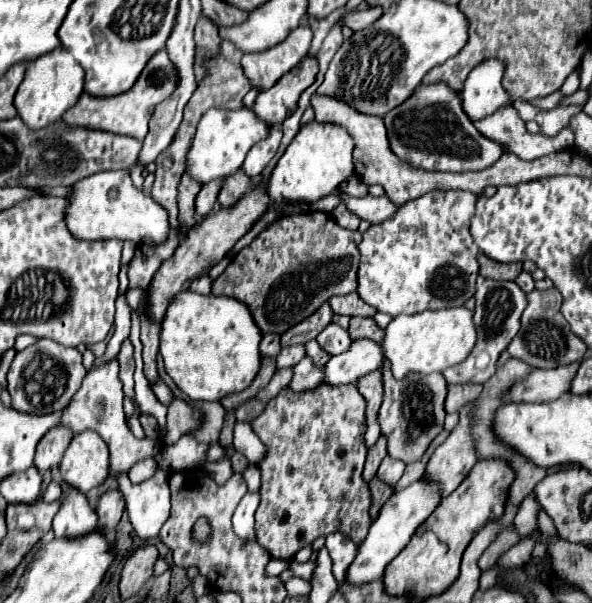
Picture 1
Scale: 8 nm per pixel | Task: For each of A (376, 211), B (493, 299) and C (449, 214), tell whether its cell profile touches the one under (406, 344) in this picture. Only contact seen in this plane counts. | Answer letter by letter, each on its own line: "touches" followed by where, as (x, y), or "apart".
A: apart
B: touches (472, 348)
C: touches (428, 309)

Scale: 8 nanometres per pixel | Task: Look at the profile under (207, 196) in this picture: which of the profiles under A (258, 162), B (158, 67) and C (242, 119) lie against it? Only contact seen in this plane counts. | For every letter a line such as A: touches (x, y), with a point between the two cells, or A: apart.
A: apart
B: apart
C: touches (212, 180)

